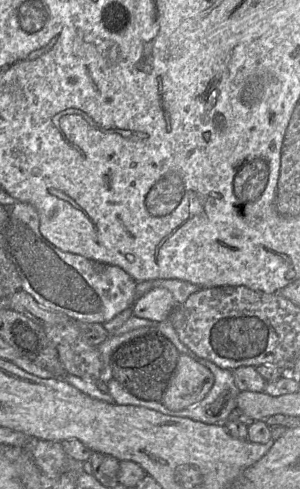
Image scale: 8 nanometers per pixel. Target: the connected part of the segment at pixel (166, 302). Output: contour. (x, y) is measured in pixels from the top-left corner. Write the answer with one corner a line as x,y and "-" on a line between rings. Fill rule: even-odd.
162,287
154,288
135,300
132,305
133,315
156,322
168,320
177,305
172,293

